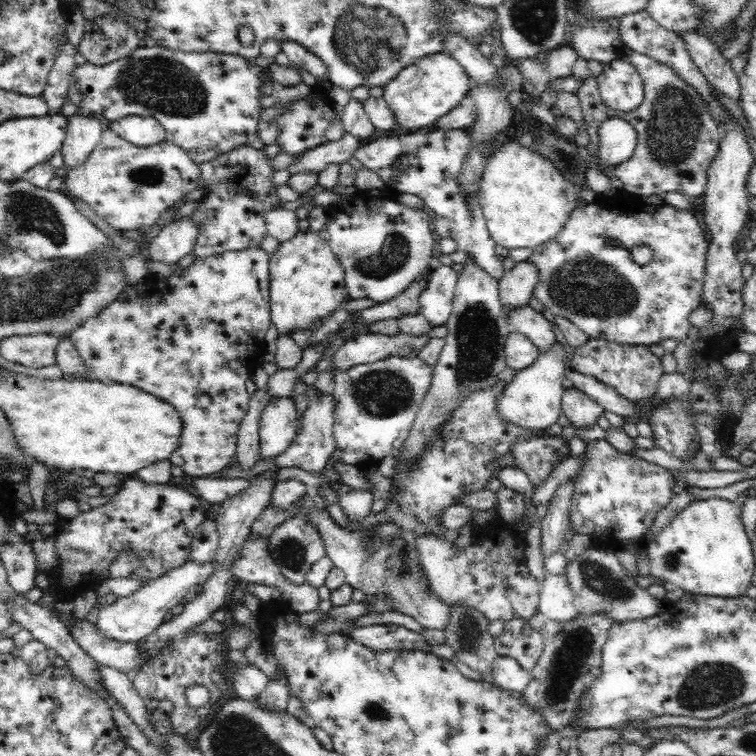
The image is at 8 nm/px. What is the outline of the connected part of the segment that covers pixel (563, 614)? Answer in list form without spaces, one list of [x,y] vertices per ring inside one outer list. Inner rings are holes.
[[[549,573],[541,583],[539,596],[539,612],[548,621],[564,624],[574,620],[580,614],[574,604],[574,595],[563,574]]]

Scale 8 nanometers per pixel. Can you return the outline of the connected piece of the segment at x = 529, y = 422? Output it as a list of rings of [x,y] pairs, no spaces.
[[[557,339],[544,350],[539,351],[536,360],[516,371],[512,380],[506,383],[495,398],[496,414],[508,424],[529,428],[529,430],[547,429],[557,422],[561,411],[561,396],[564,390],[562,378],[566,368],[566,349]]]

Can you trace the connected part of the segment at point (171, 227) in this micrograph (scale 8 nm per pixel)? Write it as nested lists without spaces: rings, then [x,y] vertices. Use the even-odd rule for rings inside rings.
[[[192,217],[178,218],[163,228],[150,245],[149,260],[176,264],[194,251],[200,235],[200,226]]]

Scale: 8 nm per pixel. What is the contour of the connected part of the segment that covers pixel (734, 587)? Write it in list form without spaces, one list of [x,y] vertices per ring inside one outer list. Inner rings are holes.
[[[744,495],[734,502],[717,497],[690,501],[647,547],[652,578],[702,596],[746,595],[754,572],[753,550],[741,521]]]

